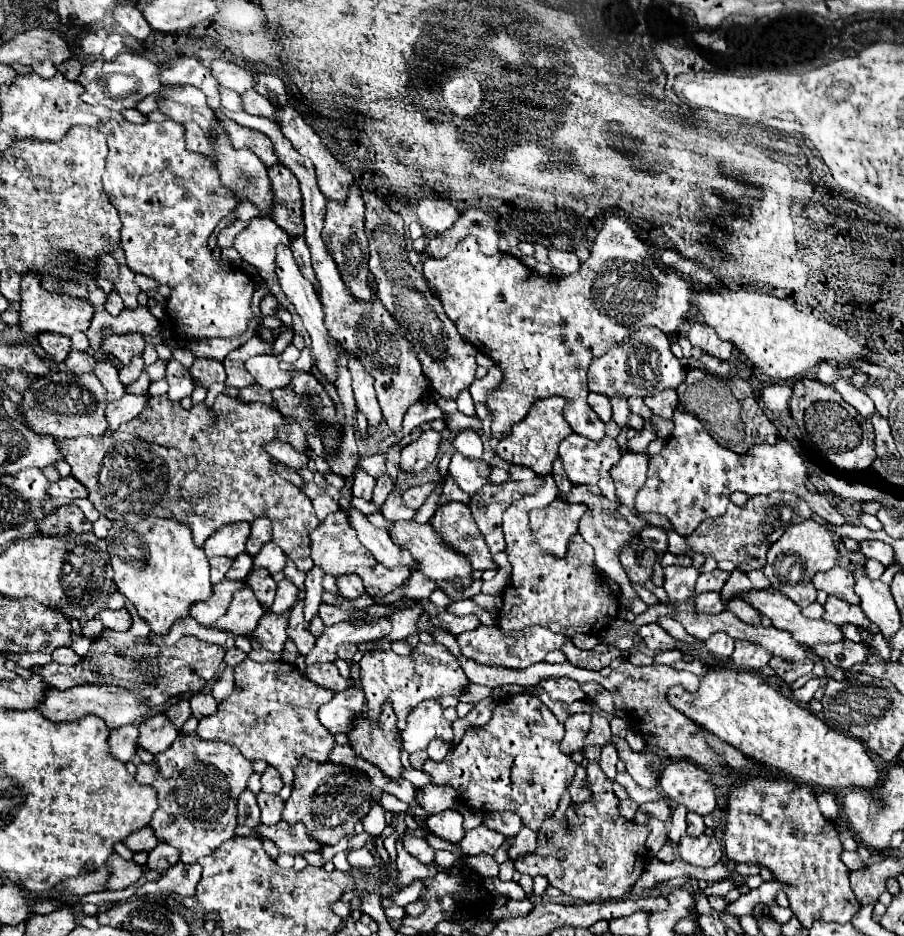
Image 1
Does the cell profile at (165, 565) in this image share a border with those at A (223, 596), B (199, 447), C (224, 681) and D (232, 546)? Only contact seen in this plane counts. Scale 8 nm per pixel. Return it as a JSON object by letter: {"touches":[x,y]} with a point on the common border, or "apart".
{"A":{"touches":[201,600]},"B":{"touches":[164,518]},"C":"apart","D":{"touches":[205,552]}}

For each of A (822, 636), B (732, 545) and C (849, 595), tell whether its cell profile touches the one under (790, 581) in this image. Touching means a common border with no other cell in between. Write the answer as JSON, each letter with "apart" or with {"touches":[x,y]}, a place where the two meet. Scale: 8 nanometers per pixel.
{"A":{"touches":[787,596]},"B":{"touches":[780,537]},"C":{"touches":[816,573]}}

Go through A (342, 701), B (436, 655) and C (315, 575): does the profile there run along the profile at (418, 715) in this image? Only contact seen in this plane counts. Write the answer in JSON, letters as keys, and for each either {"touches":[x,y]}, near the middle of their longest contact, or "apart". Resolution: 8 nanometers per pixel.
{"A":"apart","B":{"touches":[417,706]},"C":"apart"}

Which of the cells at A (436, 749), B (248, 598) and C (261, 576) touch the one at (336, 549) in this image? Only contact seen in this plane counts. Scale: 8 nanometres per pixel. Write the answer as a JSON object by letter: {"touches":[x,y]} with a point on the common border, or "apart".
{"A":"apart","B":"apart","C":"apart"}

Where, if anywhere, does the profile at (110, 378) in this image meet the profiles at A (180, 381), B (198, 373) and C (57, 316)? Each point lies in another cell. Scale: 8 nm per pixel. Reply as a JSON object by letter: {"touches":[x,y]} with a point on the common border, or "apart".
{"A":"apart","B":"apart","C":"apart"}

